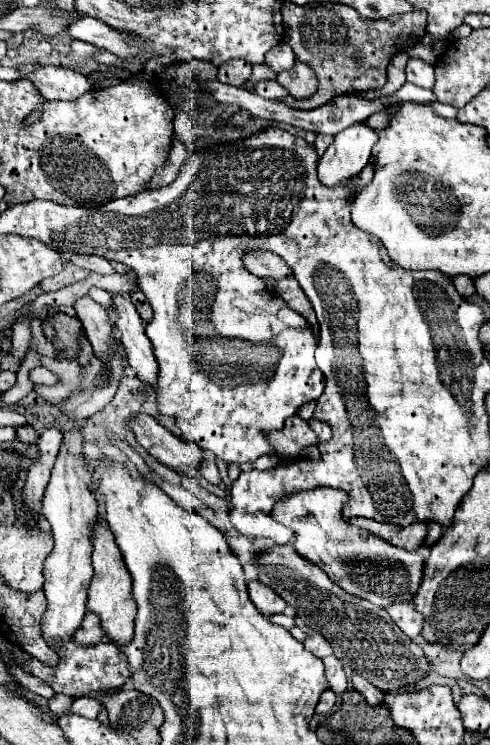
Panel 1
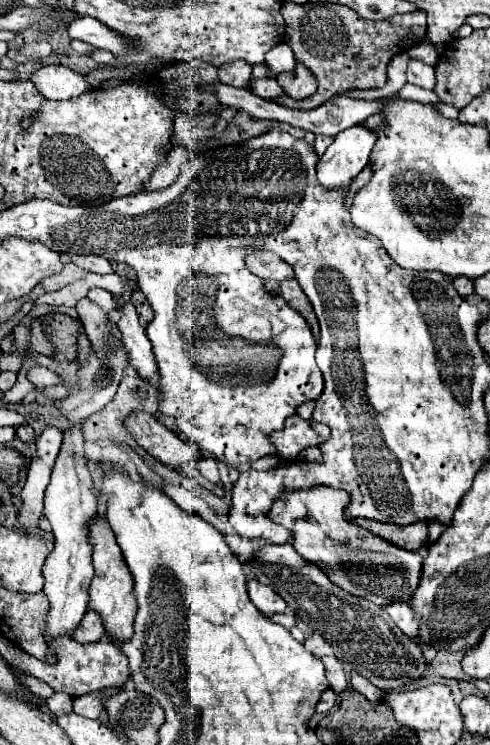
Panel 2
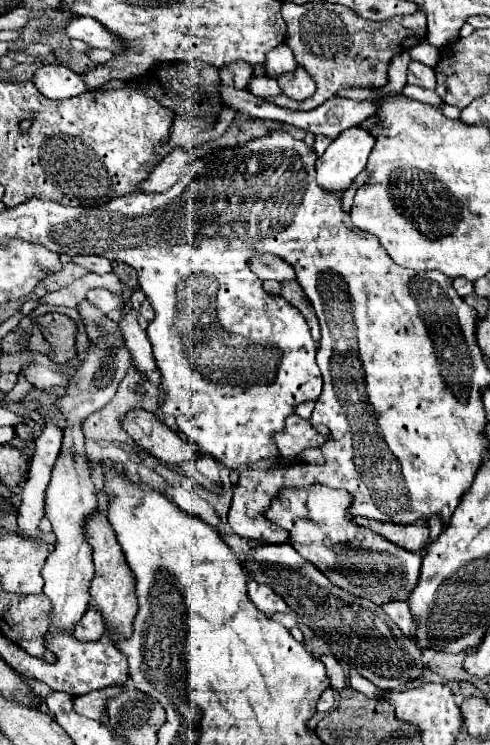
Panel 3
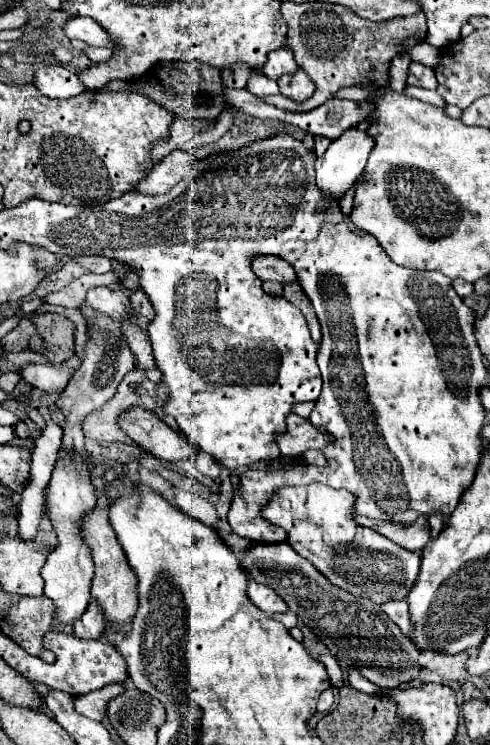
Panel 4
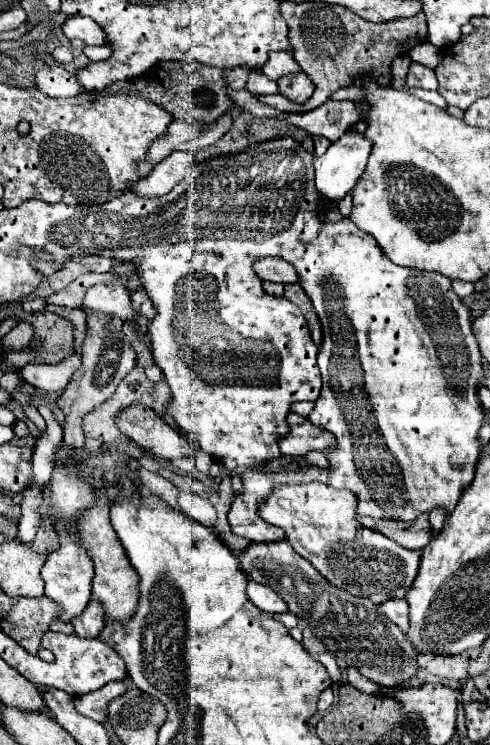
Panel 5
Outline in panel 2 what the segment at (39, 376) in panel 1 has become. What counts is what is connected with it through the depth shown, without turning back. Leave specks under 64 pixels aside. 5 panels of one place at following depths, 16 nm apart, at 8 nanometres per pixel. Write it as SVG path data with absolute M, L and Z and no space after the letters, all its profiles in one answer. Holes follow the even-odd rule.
M40 365L31 368L27 378L36 388L50 388L60 384L60 376L58 374Z

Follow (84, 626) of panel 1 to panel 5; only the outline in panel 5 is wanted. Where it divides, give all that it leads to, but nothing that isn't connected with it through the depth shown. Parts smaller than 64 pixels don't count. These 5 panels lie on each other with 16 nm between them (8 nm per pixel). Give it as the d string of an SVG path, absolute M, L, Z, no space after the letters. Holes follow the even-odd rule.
M92 596L92 600L88 602L88 606L84 608L84 612L72 620L72 626L76 628L78 636L98 638L100 630L104 628L104 618L106 618L104 616L104 606L100 604L100 600L96 600Z

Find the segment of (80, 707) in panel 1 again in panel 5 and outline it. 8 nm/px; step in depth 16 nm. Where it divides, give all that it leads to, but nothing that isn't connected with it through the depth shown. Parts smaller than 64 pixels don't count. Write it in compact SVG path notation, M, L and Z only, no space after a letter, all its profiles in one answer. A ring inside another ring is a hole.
M128 678L120 680L120 682L108 682L104 688L96 690L92 694L84 694L84 696L76 698L76 710L82 716L104 722L106 716L108 716L110 700L114 700L116 696L122 696L130 686L132 686L132 682Z

